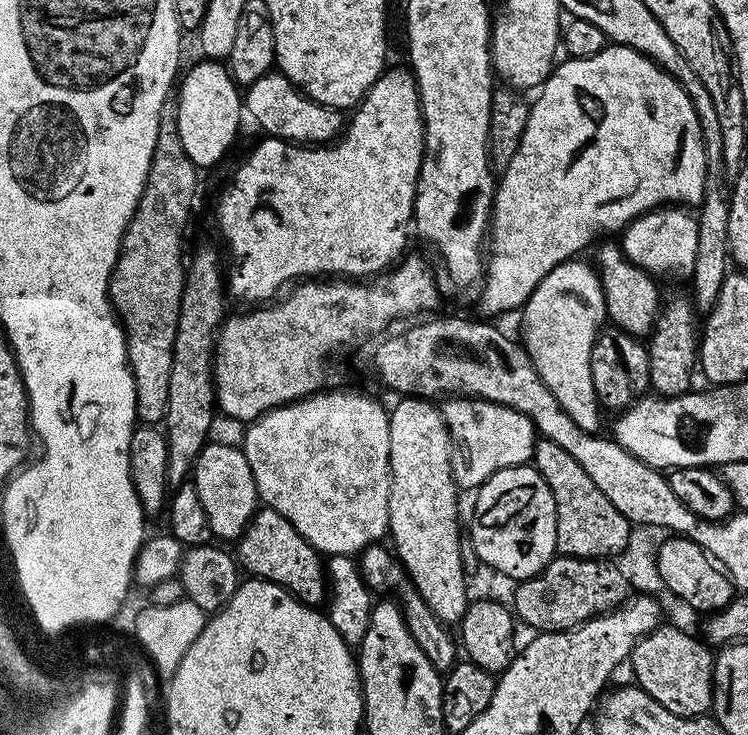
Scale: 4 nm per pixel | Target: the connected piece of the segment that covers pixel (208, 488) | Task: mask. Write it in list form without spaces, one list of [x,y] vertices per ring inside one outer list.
[[[205,444],[194,465],[194,483],[198,490],[198,498],[202,498],[202,507],[206,510],[206,519],[210,522],[213,537],[217,541],[239,541],[244,528],[258,511],[254,474],[250,470],[250,462],[246,462],[243,451],[232,444]]]

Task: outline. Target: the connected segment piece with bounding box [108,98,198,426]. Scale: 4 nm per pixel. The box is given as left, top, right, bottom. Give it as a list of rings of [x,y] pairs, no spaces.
[[[169,98],[162,106],[158,138],[142,198],[130,218],[120,243],[120,253],[108,280],[108,301],[121,324],[128,344],[128,364],[136,383],[136,414],[140,424],[159,425],[170,398],[170,366],[184,293],[186,252],[184,231],[192,216],[198,169],[182,147],[178,134],[178,106]]]

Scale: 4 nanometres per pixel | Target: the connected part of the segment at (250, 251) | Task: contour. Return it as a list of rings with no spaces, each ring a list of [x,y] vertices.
[[[389,67],[384,75],[379,76],[374,82],[374,86],[370,86],[370,90],[364,95],[364,99],[356,105],[354,111],[351,113],[350,119],[347,121],[346,127],[342,135],[335,142],[329,143],[327,146],[305,146],[300,142],[289,142],[287,140],[278,140],[275,138],[264,138],[264,141],[241,162],[236,168],[236,173],[232,176],[232,181],[228,184],[228,189],[220,196],[220,201],[216,204],[216,224],[220,227],[220,232],[224,235],[224,240],[228,243],[228,252],[232,255],[232,260],[236,263],[236,269],[233,272],[229,271],[226,276],[226,292],[229,297],[232,296],[236,300],[245,300],[245,305],[260,306],[265,302],[272,302],[281,295],[280,287],[283,284],[291,285],[293,282],[304,282],[309,278],[375,278],[391,269],[405,255],[406,249],[404,247],[408,244],[408,232],[410,236],[410,225],[413,223],[414,217],[412,211],[416,205],[416,183],[418,182],[418,174],[422,166],[422,158],[424,157],[424,115],[422,114],[422,106],[420,105],[420,91],[416,85],[416,77],[412,75],[407,67],[392,68]]]

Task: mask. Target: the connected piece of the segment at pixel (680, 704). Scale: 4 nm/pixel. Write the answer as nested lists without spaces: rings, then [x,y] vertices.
[[[668,622],[660,623],[634,646],[630,657],[635,683],[658,706],[666,706],[670,714],[703,716],[712,707],[712,662],[714,652],[699,635],[691,636]]]

